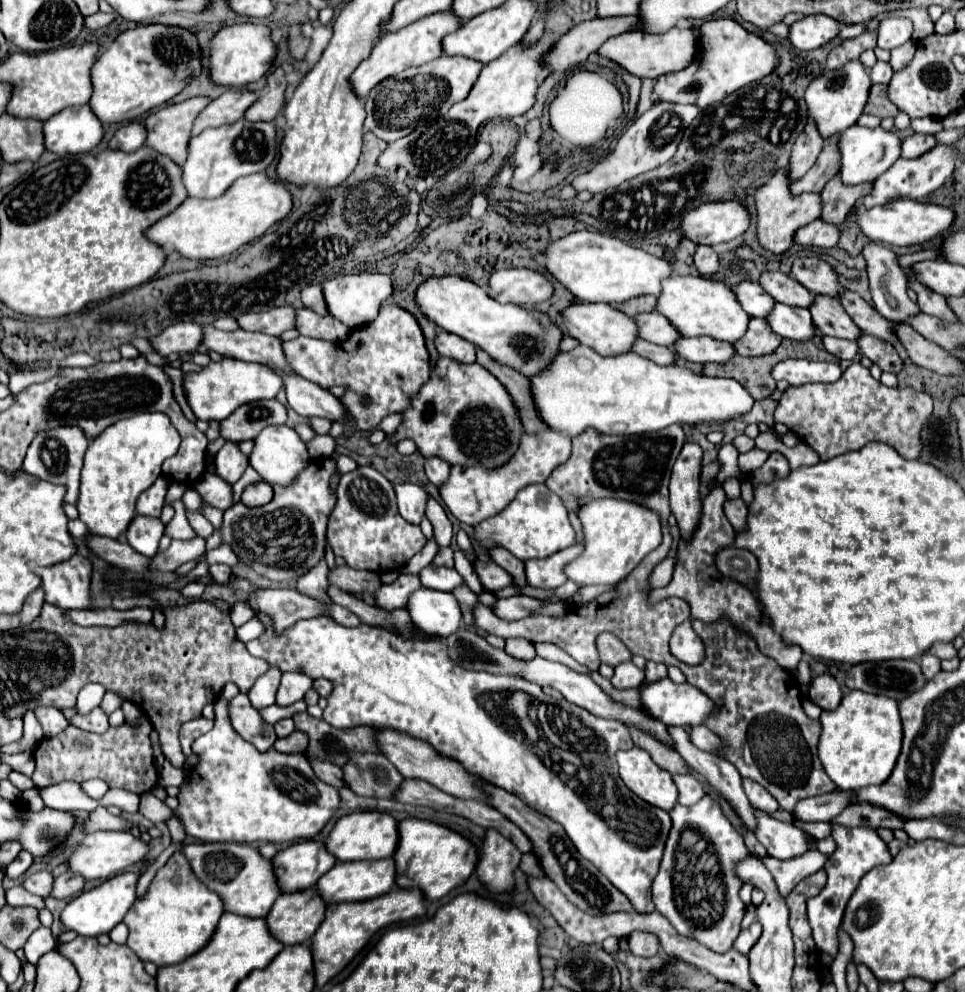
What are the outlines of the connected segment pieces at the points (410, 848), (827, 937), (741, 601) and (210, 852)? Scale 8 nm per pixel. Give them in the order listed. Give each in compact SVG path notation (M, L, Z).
M408 817L400 821L400 843L394 853L394 861L398 867L396 885L410 889L418 887L426 899L440 899L456 889L460 883L464 885L466 879L472 875L478 863L478 849L460 833L438 825L428 819Z
M832 825L832 837L836 841L836 851L834 855L828 859L828 863L824 865L824 871L828 875L826 887L815 897L808 899L808 919L810 919L810 927L814 931L814 941L818 951L830 953L832 957L838 955L838 927L844 915L844 907L850 899L850 895L856 891L860 879L876 865L886 865L892 861L892 855L888 851L888 845L878 837L876 831L872 831L870 827L840 827L840 825Z
M722 487L712 489L712 493L704 499L704 509L702 509L702 519L700 519L700 529L696 531L696 535L692 535L692 541L680 541L678 547L678 565L674 569L674 577L670 581L668 587L664 589L654 589L649 595L650 605L655 605L660 599L668 599L670 597L684 597L684 601L690 603L692 607L692 619L700 619L704 623L714 623L716 619L728 619L732 623L732 627L736 627L738 631L744 631L748 635L752 635L752 639L756 639L756 645L760 647L760 651L772 659L776 659L776 663L780 663L780 667L784 667L786 671L794 671L802 651L796 645L784 645L780 635L776 635L772 631L772 627L768 627L762 621L762 613L758 607L756 597L752 595L752 591L748 587L744 587L742 583L724 577L718 569L716 569L716 553L722 551L726 545L730 545L736 537L736 531L732 529L730 521L726 519L722 505L724 505L724 491Z
M194 843L182 845L182 853L194 873L224 899L224 909L244 917L266 917L282 889L274 875L272 859L258 853L258 847L248 843Z

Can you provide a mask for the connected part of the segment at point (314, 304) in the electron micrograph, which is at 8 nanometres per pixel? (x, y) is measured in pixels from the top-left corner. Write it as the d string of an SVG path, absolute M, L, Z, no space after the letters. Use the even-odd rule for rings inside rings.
M308 285L308 287L304 287L304 291L302 291L302 303L304 303L304 307L312 309L318 315L328 315L320 285Z

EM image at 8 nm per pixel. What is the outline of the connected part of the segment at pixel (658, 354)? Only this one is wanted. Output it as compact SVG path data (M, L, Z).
M638 339L636 345L632 345L632 353L644 355L646 359L652 359L658 365L672 365L674 359L676 359L676 355L674 355L674 351L670 347L660 347L660 345L642 341L642 339Z

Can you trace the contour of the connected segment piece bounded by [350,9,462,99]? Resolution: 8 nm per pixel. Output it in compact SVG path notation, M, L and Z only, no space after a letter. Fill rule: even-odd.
M444 11L444 15L428 15L428 19L420 19L408 27L402 27L400 31L392 31L392 35L384 35L384 39L378 39L370 57L360 63L360 67L352 73L350 83L356 89L356 93L366 99L372 87L376 87L380 81L394 77L402 73L408 67L424 65L432 59L438 59L442 55L442 39L444 35L450 35L452 31L458 31L462 21L450 11Z

